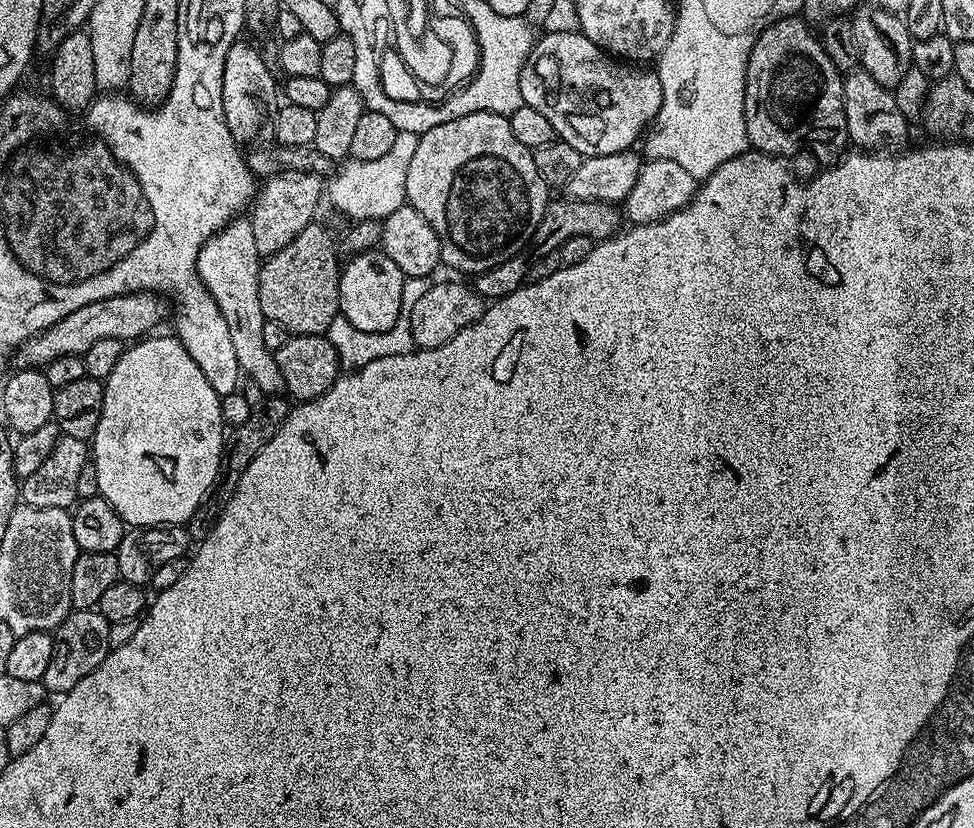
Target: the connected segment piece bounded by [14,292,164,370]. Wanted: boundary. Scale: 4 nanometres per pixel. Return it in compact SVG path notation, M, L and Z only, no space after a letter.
M127 292L114 298L102 298L98 302L90 302L90 306L82 306L82 310L74 310L74 314L66 314L62 322L54 322L37 336L32 336L21 344L14 353L14 360L20 368L43 369L44 365L54 362L54 358L63 356L84 356L90 346L95 346L105 338L118 338L125 342L136 342L149 334L164 320L164 304L159 295L151 292Z

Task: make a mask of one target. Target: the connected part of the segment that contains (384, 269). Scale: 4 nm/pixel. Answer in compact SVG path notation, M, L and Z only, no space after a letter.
M379 250L359 252L340 269L340 310L358 330L385 332L398 322L402 310L402 292L406 277L386 254Z

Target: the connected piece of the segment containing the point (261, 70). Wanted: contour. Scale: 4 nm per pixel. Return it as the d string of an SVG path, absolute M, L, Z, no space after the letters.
M237 42L230 46L230 54L226 54L226 66L222 70L222 110L226 114L226 126L230 134L238 142L256 140L263 132L269 131L273 115L278 107L278 80L272 77L269 61L265 60L261 49L252 44Z

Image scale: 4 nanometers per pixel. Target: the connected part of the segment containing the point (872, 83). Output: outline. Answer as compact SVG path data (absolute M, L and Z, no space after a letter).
M853 70L844 76L842 106L846 114L848 139L857 149L900 150L909 143L910 122L904 117L902 110L898 110L895 91L870 78L868 72Z

